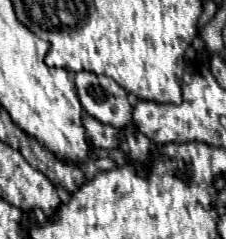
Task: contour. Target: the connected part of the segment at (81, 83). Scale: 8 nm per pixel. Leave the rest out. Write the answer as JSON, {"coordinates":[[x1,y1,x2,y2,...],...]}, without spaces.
{"coordinates":[[89,71,75,73,75,87,83,109,101,123,115,129,131,123,131,105,127,91,107,75]]}

